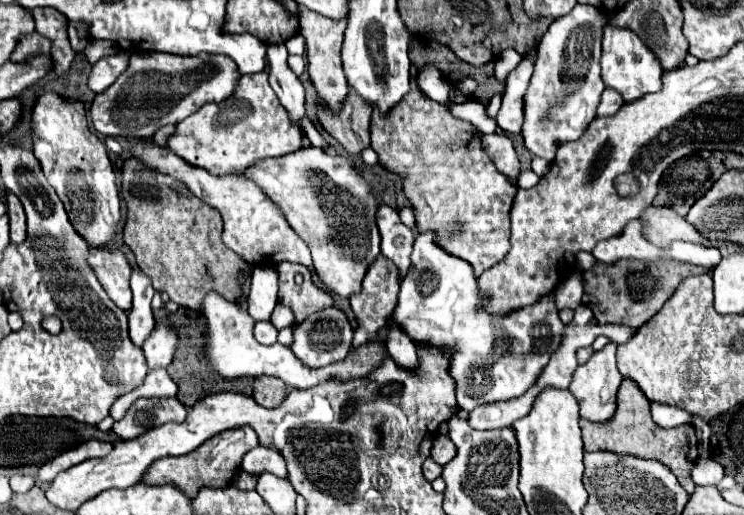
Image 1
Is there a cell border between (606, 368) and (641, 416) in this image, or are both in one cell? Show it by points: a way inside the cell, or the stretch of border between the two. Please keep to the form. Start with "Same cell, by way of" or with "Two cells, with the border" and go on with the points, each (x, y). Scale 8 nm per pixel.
Two cells, with the border (580, 418), (585, 418), (592, 422), (606, 421), (608, 418), (611, 418), (616, 411), (616, 394), (624, 378)

